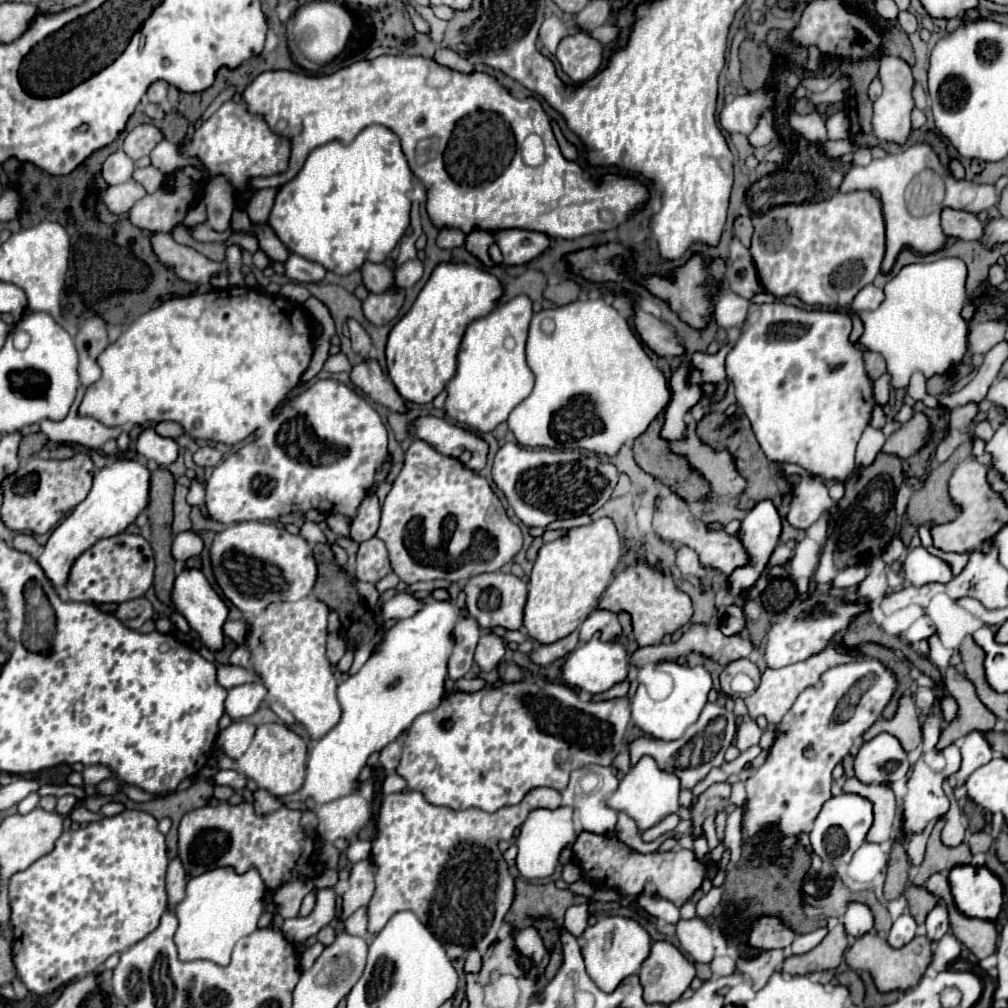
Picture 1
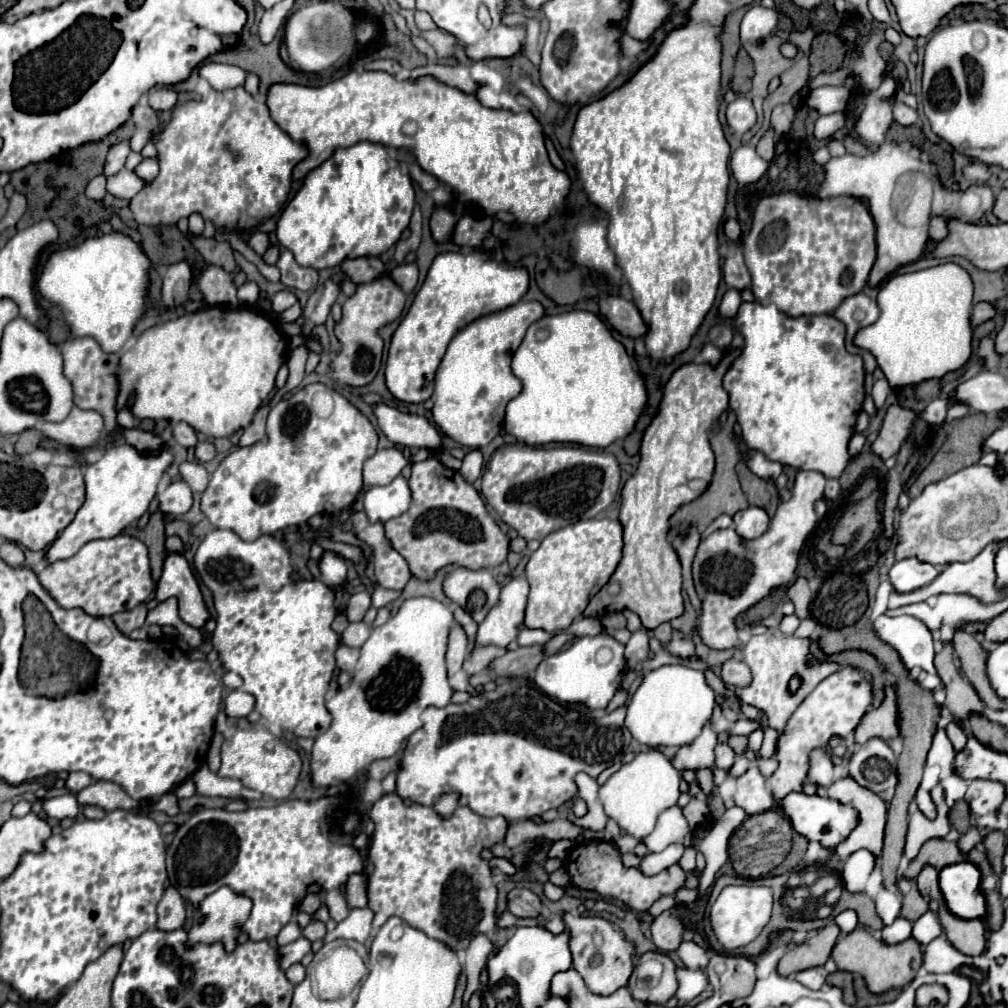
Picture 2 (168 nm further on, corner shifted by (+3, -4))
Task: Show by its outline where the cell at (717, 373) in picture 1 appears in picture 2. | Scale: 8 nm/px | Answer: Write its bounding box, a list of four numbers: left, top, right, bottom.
[583,350,739,630]

